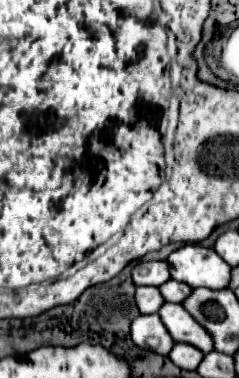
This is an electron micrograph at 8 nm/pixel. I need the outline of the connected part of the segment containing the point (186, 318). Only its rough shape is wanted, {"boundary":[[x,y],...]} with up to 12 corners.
{"boundary":[[166,302],[160,318],[174,342],[204,354],[214,350],[212,336],[182,304]]}

